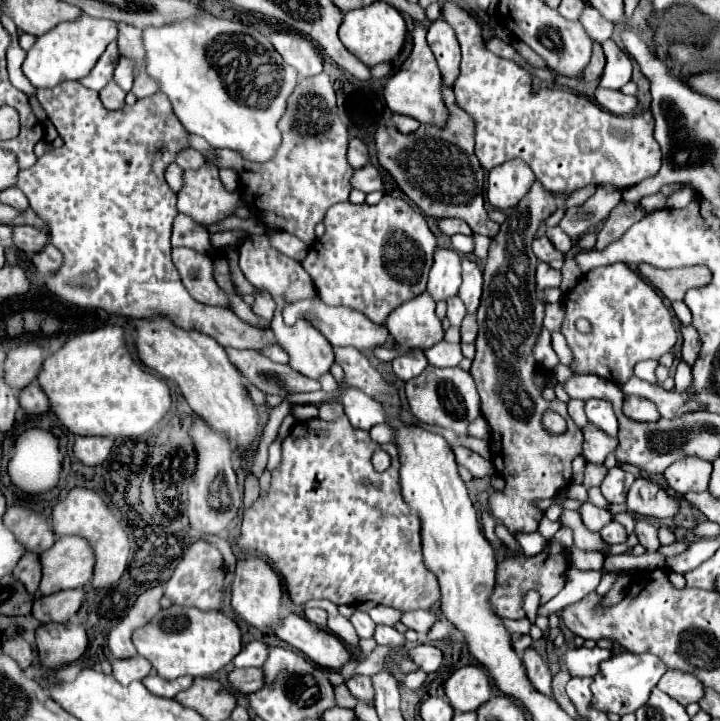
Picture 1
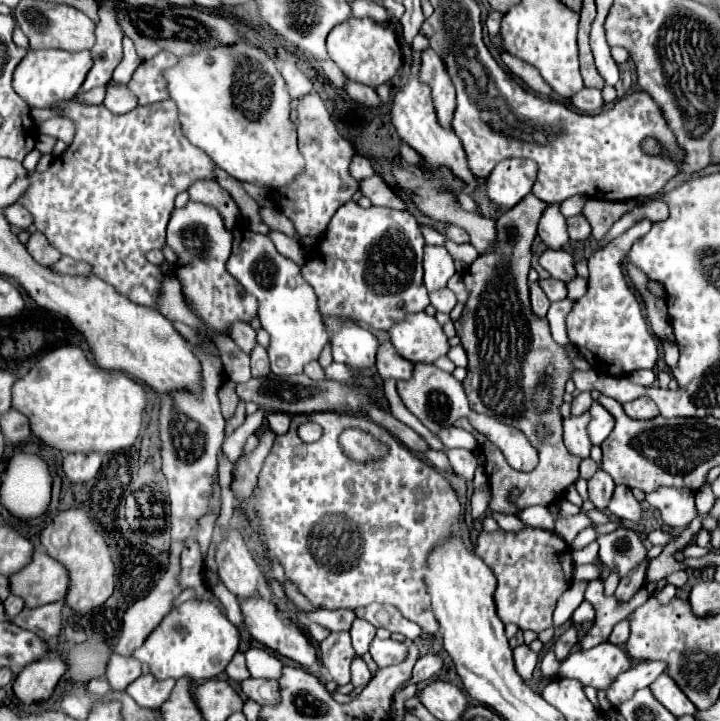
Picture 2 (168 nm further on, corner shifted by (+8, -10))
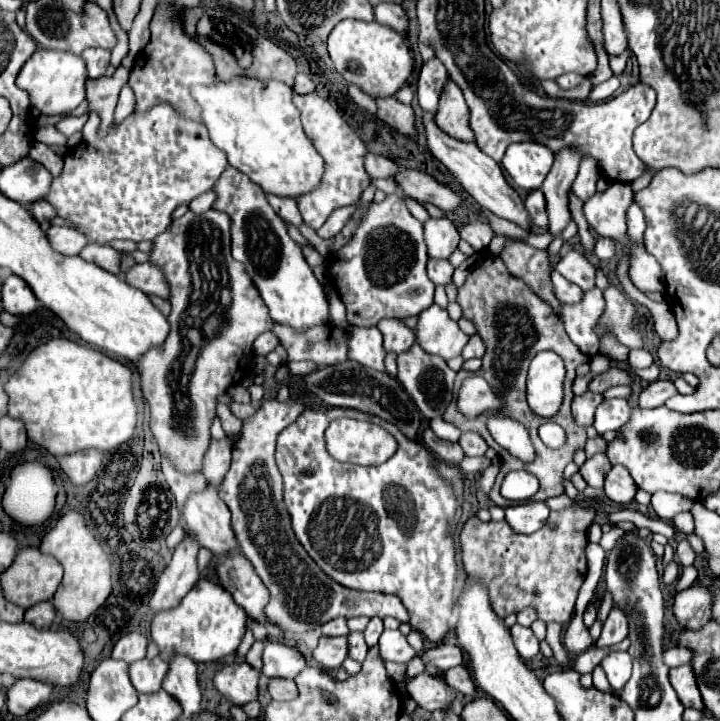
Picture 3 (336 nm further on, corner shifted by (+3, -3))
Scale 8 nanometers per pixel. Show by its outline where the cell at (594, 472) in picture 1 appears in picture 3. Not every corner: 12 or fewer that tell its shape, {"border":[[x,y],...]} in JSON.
{"border":[[601,437],[589,439],[585,445],[587,457],[603,453],[607,443]]}

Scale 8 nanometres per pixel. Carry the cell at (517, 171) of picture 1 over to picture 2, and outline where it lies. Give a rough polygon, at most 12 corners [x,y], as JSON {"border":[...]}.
{"border":[[506,158],[488,176],[488,198],[516,206],[530,194],[538,164]]}

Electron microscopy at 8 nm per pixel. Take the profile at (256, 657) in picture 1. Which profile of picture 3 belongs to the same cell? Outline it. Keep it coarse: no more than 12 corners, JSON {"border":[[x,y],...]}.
{"border":[[265,643],[263,673],[293,679],[307,663],[297,649]]}

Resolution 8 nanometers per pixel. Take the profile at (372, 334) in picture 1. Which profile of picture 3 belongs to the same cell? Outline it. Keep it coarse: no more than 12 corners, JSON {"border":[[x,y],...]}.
{"border":[[353,327],[351,361],[385,371],[377,327]]}

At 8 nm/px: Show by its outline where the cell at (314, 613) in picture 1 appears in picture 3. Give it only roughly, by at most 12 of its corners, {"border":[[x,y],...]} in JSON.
{"border":[[331,619],[321,625],[323,635],[347,635],[345,619]]}

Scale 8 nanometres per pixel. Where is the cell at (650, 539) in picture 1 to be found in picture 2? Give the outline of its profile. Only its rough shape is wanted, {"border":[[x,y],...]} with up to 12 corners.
{"border":[[644,568],[624,576],[614,592],[622,604],[644,586]]}

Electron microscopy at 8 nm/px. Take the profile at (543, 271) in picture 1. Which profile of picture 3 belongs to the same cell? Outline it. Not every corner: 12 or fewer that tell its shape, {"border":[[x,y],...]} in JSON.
{"border":[[551,273],[555,297],[561,303],[577,303],[583,295],[561,273]]}

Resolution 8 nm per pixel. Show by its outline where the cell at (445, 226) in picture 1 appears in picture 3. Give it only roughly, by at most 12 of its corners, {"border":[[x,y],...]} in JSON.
{"border":[[483,219],[459,229],[475,251],[487,249],[493,229]]}

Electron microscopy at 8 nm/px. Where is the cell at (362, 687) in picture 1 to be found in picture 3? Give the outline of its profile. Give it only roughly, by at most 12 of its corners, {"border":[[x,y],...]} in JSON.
{"border":[[321,637],[313,657],[325,669],[347,659],[347,637]]}

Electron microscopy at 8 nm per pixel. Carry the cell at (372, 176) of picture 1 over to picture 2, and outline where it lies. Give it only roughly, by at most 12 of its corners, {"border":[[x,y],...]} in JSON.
{"border":[[378,174],[360,190],[374,206],[406,210],[406,202]]}

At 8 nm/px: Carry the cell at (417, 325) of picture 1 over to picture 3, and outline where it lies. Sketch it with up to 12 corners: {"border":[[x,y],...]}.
{"border":[[439,305],[419,313],[415,343],[445,361],[469,337]]}

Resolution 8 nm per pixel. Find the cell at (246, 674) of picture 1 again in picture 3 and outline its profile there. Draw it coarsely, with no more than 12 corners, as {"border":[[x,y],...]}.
{"border":[[273,677],[267,691],[275,701],[297,697],[293,679]]}

